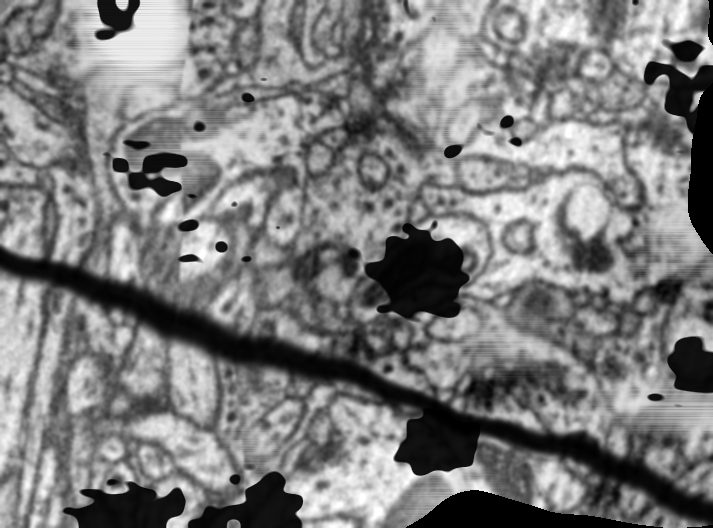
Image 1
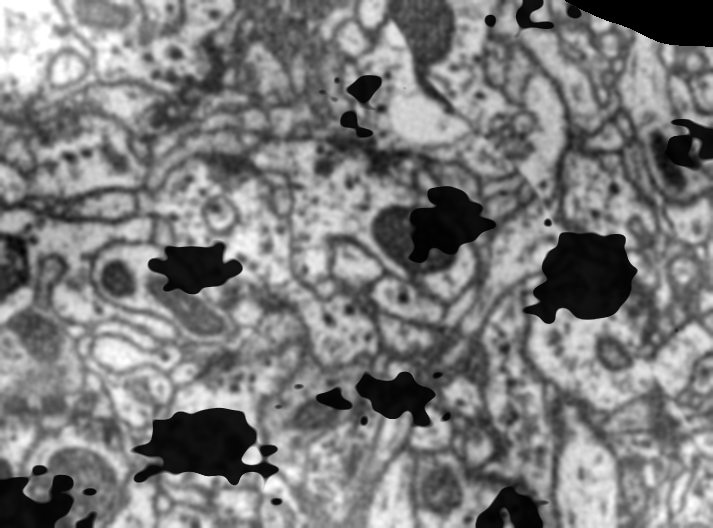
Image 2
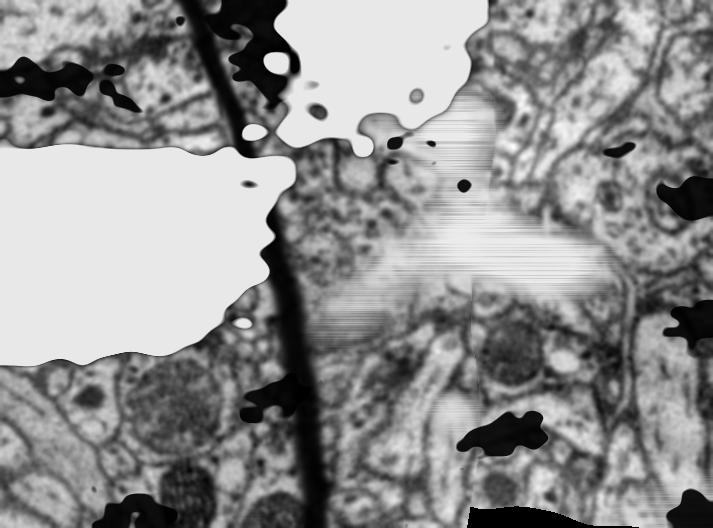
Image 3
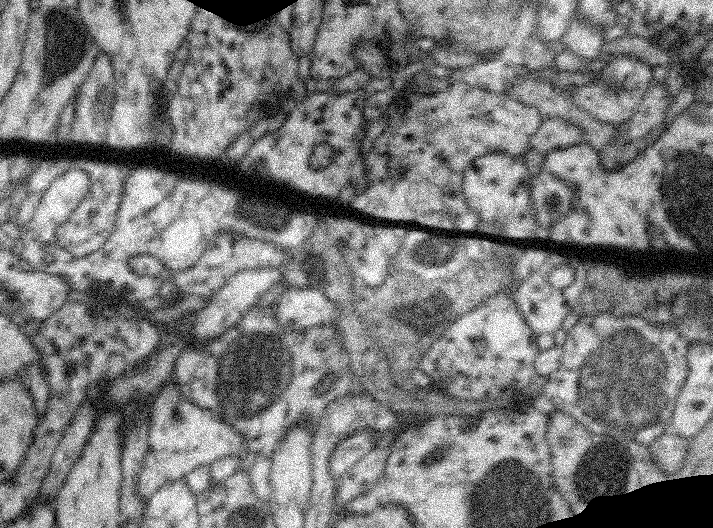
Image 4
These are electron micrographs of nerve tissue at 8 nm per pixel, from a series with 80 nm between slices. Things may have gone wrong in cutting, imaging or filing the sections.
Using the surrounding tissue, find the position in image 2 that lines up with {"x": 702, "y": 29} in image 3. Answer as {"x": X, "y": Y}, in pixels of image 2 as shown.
{"x": 609, "y": 155}

